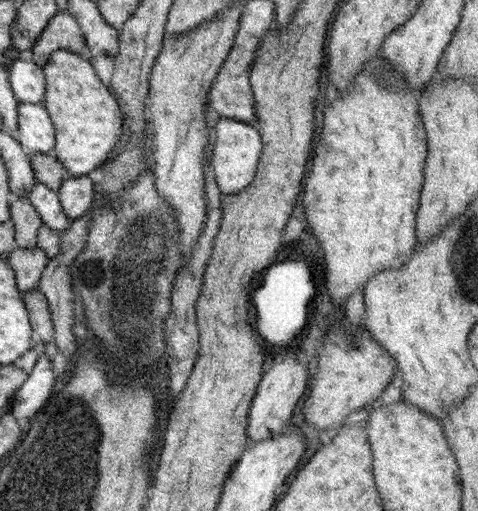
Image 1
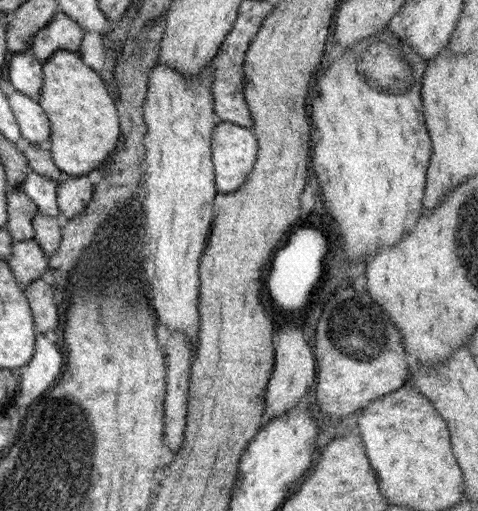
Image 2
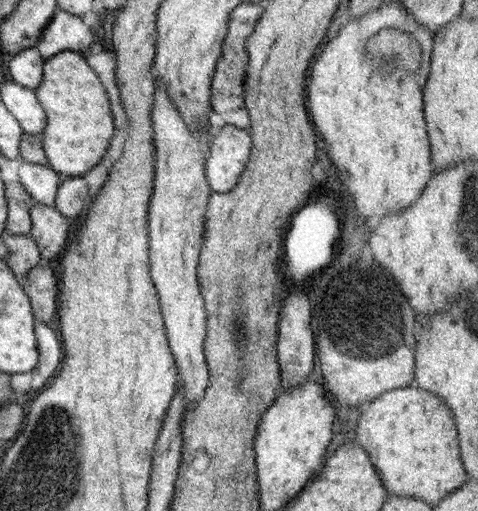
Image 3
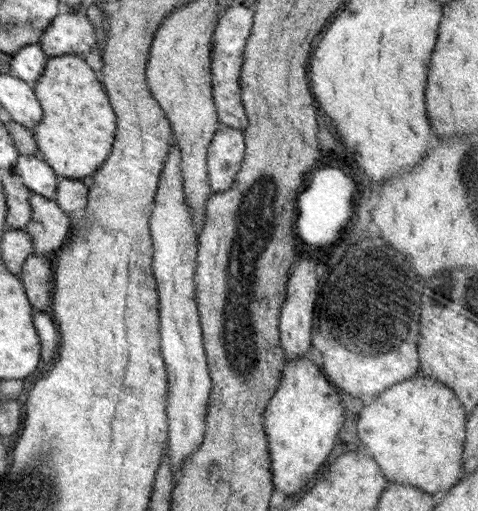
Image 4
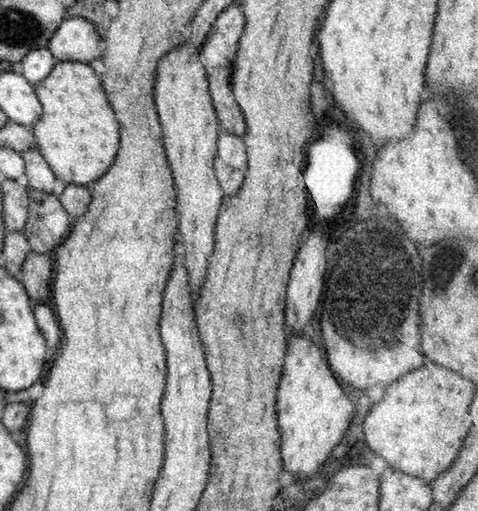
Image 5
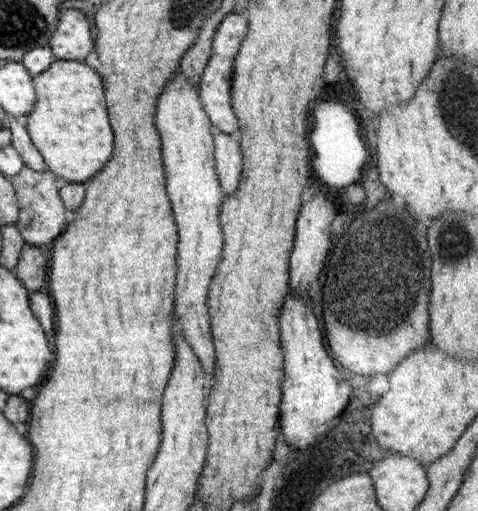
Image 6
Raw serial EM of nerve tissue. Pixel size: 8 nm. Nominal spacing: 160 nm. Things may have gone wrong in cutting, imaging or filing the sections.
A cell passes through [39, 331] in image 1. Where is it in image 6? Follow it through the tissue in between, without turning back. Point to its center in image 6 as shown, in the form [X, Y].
[32, 270]

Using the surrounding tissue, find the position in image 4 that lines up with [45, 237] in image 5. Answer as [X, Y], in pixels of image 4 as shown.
[41, 233]

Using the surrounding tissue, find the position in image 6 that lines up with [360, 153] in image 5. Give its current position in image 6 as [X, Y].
[364, 157]

